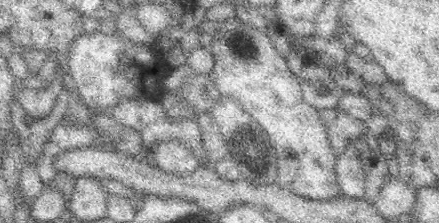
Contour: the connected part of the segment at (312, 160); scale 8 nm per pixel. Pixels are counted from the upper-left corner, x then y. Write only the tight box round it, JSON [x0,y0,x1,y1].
[204,17,340,201]

